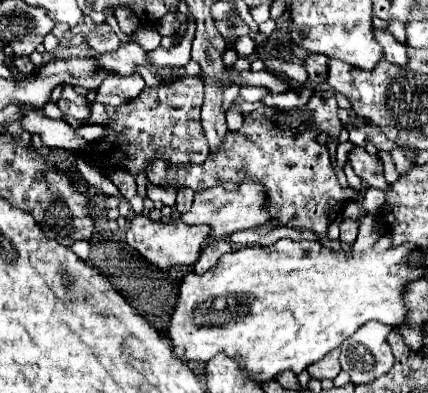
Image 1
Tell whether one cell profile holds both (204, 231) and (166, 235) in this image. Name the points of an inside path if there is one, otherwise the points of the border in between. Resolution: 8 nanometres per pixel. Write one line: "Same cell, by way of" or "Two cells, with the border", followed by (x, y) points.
Same cell, by way of (185, 240)

